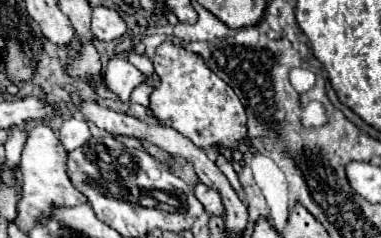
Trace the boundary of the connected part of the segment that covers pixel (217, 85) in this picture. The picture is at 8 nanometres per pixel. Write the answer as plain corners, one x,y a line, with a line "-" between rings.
163,43
153,57
153,67
159,75
159,85
151,93
149,109
163,125
179,131
199,149
215,145
231,149
247,135
247,113
243,103
227,83
215,77
215,73
195,57
195,53
187,53
173,43

